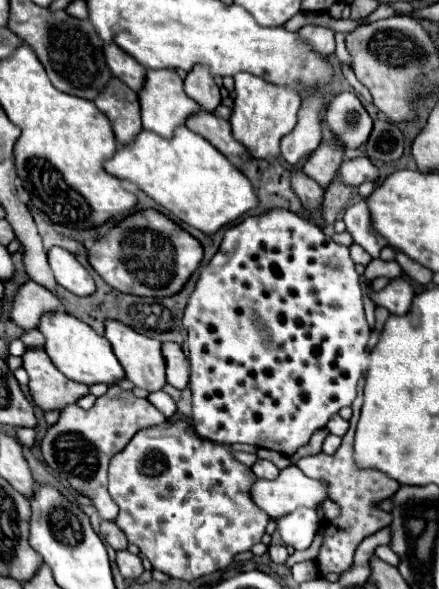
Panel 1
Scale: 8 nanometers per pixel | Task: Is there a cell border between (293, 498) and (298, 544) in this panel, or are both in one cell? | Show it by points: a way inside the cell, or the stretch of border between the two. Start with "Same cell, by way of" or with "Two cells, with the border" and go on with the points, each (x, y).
Two cells, with the border (276, 520), (282, 518), (282, 516), (292, 514), (292, 512), (295, 512), (298, 508), (311, 508), (312, 510), (318, 511)

